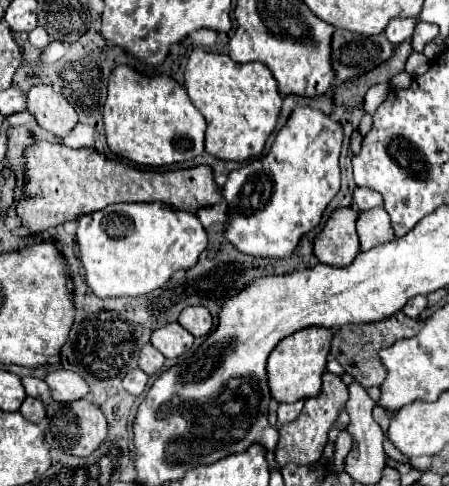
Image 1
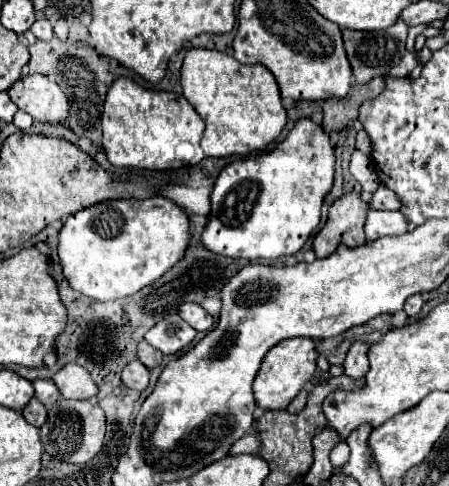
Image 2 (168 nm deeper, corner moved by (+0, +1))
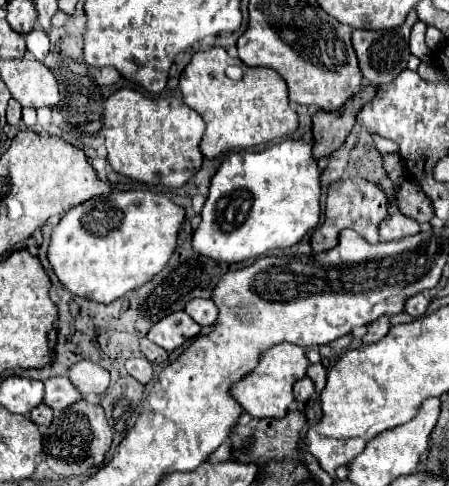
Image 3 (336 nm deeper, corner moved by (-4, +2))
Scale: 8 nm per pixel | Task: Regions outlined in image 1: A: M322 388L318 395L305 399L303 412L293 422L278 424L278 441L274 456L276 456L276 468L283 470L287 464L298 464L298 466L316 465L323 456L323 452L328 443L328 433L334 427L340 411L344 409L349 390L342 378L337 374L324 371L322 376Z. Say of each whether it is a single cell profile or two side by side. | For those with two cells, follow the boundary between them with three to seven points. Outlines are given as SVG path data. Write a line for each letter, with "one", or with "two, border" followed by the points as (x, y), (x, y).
A: one

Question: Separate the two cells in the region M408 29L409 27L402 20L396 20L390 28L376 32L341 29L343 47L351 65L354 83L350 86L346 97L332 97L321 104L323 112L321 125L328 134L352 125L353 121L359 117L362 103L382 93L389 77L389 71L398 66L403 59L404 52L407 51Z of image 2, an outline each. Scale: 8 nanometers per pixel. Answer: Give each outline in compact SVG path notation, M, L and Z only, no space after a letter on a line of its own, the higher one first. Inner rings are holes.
M396 20L390 28L376 32L341 29L343 47L351 65L354 83L366 84L373 80L373 77L389 77L389 71L398 66L407 51L408 29L402 20Z
M387 76L373 77L366 84L353 83L346 97L332 97L321 104L323 112L322 127L328 134L334 130L341 131L352 125L359 117L362 103L374 99L385 89Z

